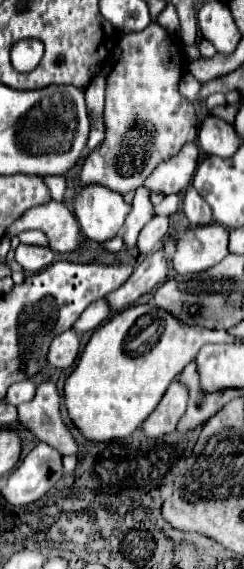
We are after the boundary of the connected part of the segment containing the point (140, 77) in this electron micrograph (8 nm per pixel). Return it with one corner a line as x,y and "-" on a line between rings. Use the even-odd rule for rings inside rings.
151,22
143,32
121,34
119,48
123,50
121,60
107,76
107,104
105,104
107,136
103,144
95,148
83,162
85,172
81,174
81,186
85,188
89,184
99,184
111,188
113,192
127,194
143,184
145,176
151,174
151,168
155,168
155,164
173,158
175,152
179,152
185,142
193,142
197,136
199,122
193,104
181,98
177,90
185,64
185,52
181,44
171,44
167,32
159,24

